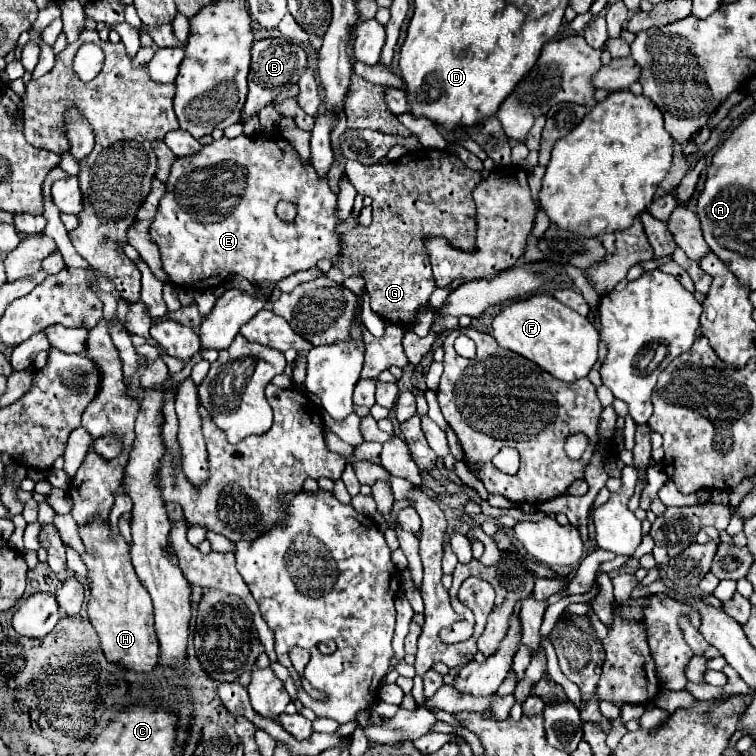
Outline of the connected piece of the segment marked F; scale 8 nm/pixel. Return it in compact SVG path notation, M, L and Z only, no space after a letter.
M534 294L506 306L492 322L492 336L502 348L532 360L542 370L564 382L588 376L598 360L598 332L590 320L548 294Z

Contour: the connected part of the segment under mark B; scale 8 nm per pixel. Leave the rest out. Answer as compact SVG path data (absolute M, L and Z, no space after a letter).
M266 38L252 44L252 66L248 74L248 98L242 108L240 122L256 116L264 106L272 104L278 94L288 90L298 82L300 74L306 70L306 52L298 44L290 44L290 40L282 38Z

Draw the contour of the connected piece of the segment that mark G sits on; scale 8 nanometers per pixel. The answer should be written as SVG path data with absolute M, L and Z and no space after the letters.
M430 148L410 152L388 164L364 166L348 160L346 176L358 194L374 198L372 224L342 234L344 258L326 276L342 284L348 276L360 274L366 280L372 310L384 322L408 330L418 308L428 302L436 288L424 242L430 236L442 236L466 252L476 249L476 204L472 190L482 176L470 170L458 156Z

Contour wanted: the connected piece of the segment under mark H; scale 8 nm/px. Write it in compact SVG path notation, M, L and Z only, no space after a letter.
M110 522L106 524L82 524L78 534L84 542L84 552L80 554L82 562L88 568L88 618L100 636L100 646L106 658L114 664L122 664L136 672L152 670L158 662L158 638L154 632L154 614L152 600L146 588L140 584L132 562L130 546L122 536L112 538Z

